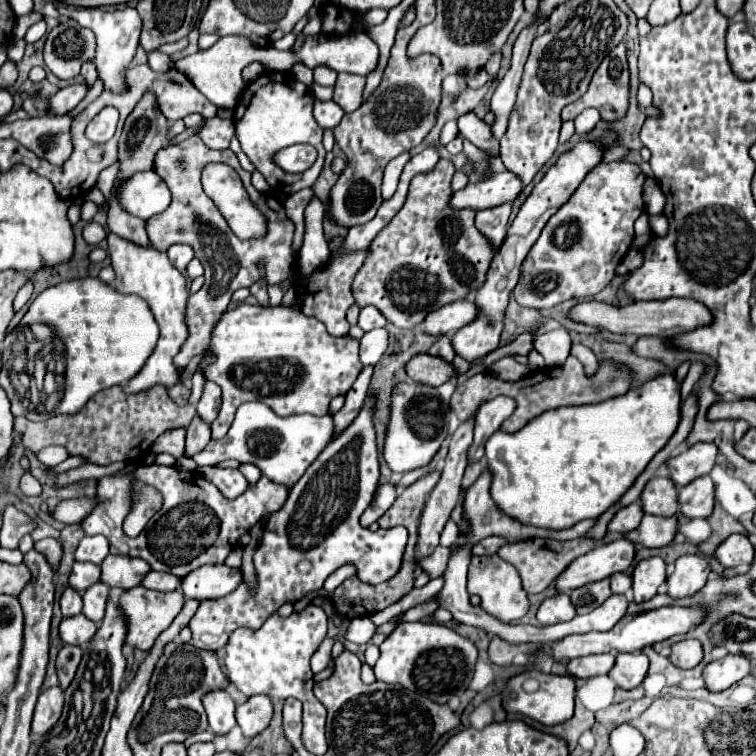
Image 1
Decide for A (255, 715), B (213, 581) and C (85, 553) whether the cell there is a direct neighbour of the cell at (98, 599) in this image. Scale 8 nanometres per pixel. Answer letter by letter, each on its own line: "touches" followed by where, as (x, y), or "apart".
A: apart
B: apart
C: apart

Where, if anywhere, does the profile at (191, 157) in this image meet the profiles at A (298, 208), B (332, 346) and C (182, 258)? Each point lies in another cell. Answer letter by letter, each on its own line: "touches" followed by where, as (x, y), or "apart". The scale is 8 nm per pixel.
A: touches (293, 232)
B: touches (213, 328)
C: touches (183, 243)

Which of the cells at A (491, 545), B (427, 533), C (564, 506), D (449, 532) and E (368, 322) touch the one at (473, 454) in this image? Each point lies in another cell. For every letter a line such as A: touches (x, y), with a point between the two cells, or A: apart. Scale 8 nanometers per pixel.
A: apart
B: touches (471, 442)
C: touches (487, 440)
D: apart
E: apart

